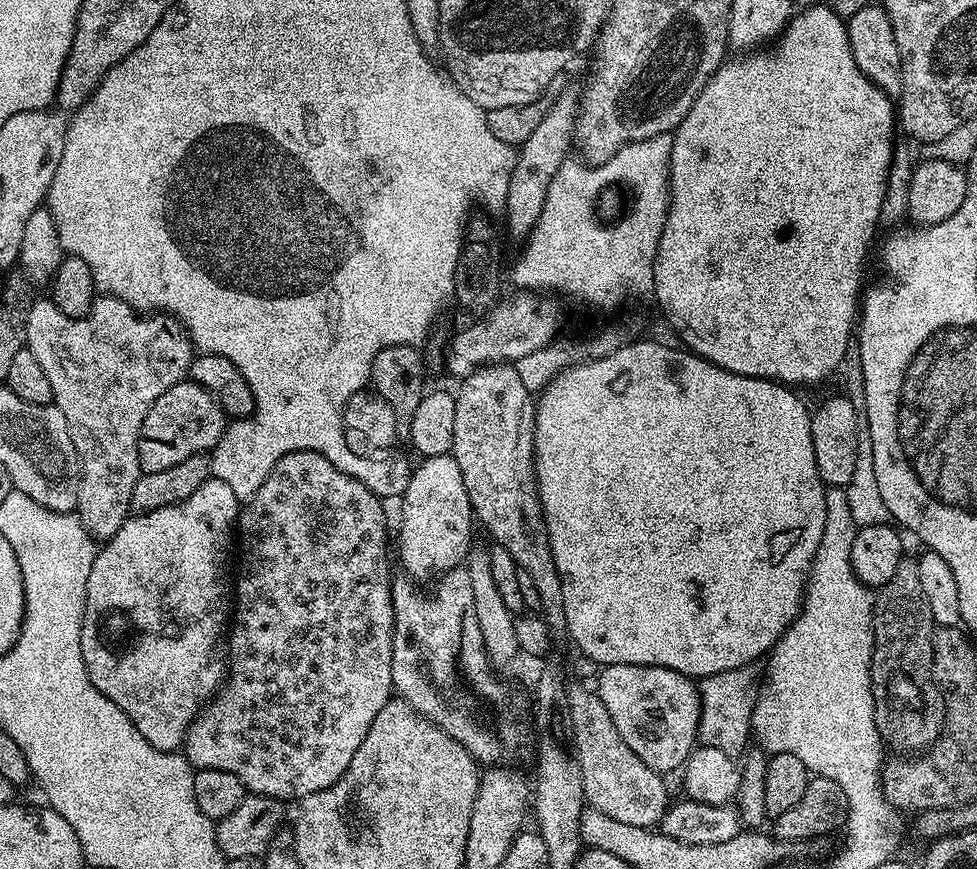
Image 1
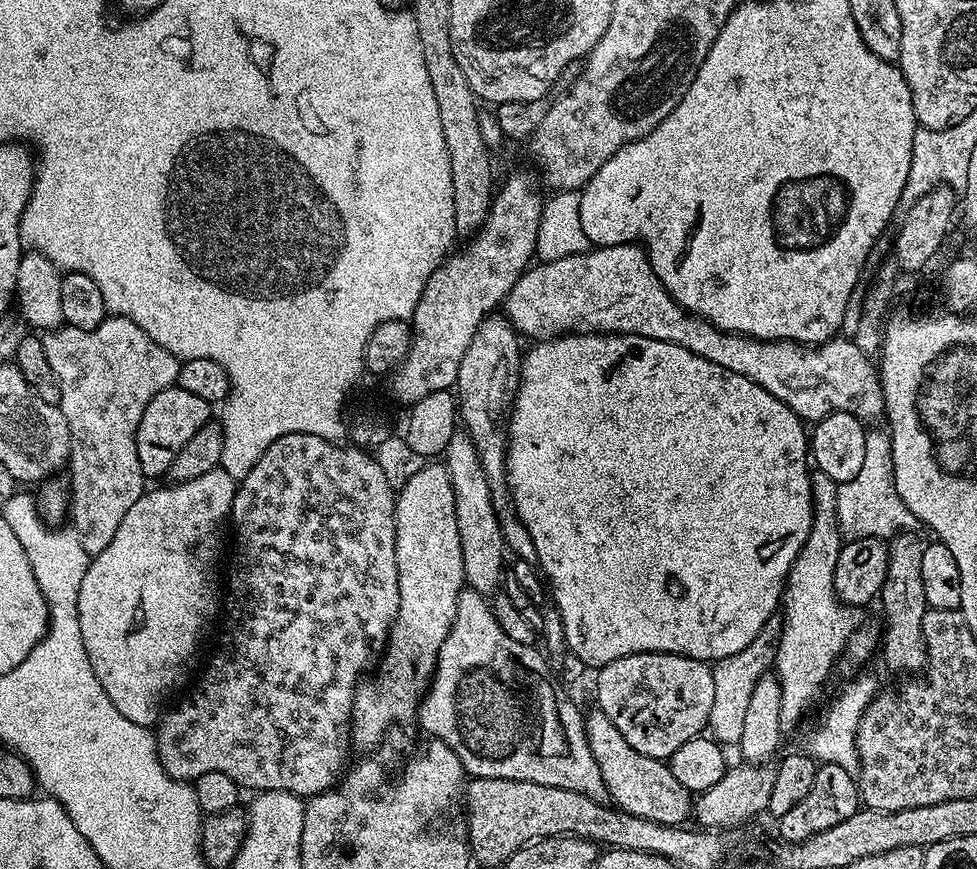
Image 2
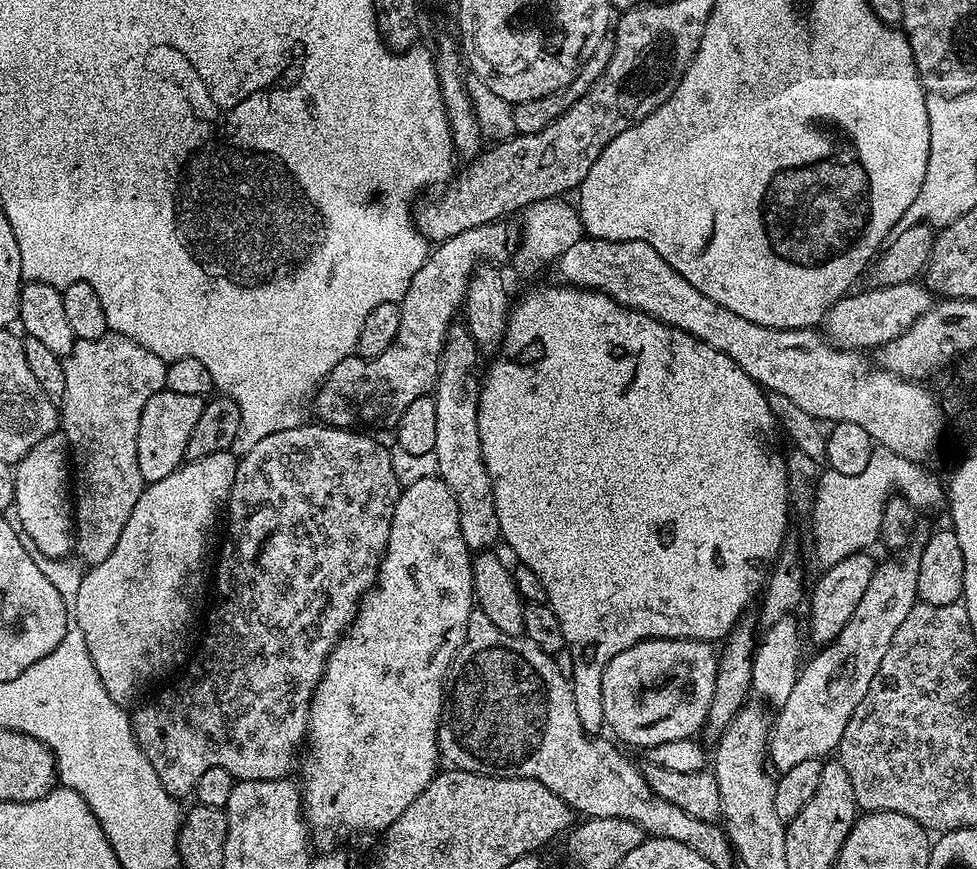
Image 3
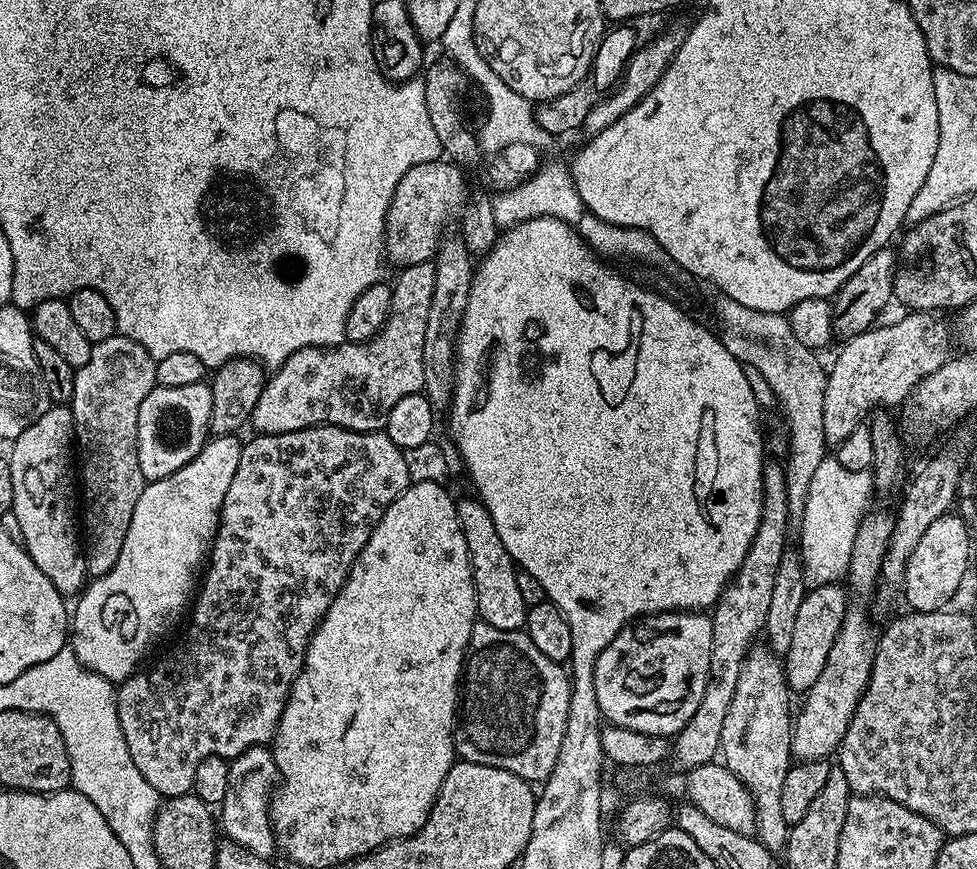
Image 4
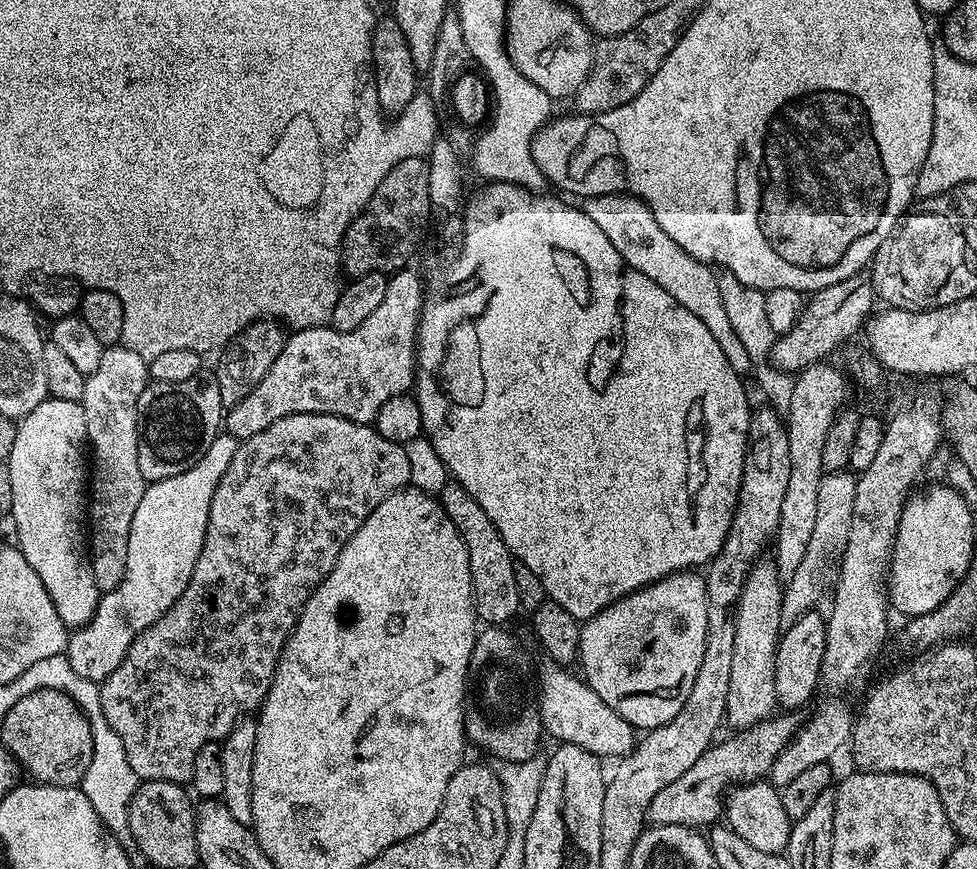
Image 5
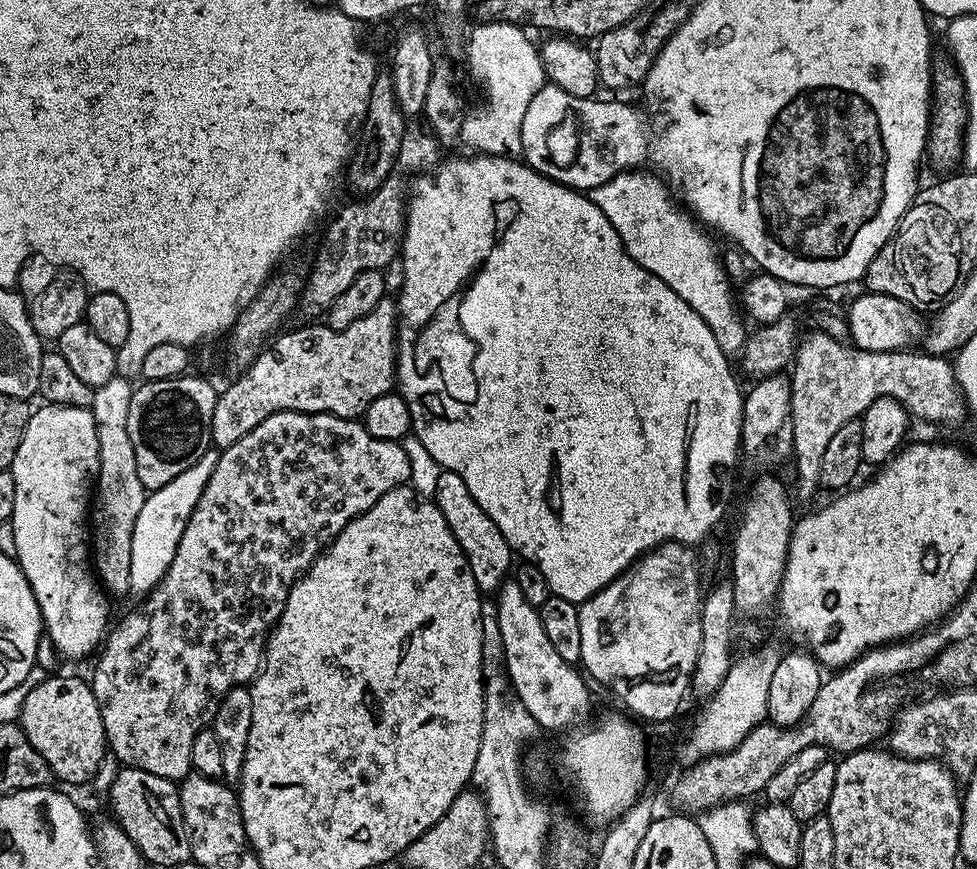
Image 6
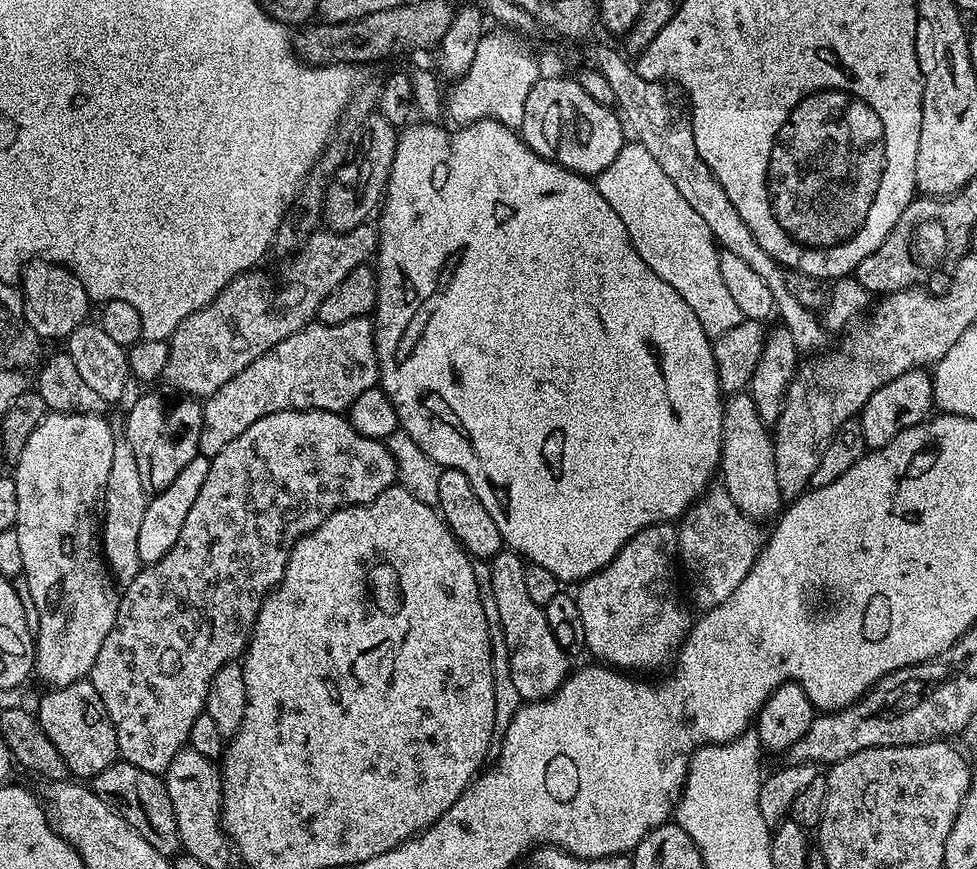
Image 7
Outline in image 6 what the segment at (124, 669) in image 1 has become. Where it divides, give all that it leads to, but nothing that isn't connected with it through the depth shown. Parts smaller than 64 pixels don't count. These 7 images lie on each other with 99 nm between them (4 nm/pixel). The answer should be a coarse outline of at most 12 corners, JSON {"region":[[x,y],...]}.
{"region":[[209,450],[148,492],[134,522],[129,593],[170,570],[214,474]]}

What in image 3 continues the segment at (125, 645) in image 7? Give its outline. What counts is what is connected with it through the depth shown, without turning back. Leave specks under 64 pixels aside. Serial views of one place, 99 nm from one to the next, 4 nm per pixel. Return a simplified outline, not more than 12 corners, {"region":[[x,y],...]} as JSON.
{"region":[[391,451],[239,457],[204,668],[130,716],[158,782],[282,780],[380,573]]}

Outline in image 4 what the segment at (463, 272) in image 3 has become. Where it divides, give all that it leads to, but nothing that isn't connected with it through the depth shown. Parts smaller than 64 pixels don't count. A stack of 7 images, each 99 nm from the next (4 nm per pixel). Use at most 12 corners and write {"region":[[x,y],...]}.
{"region":[[435,263],[399,269],[365,344],[303,348],[251,427],[382,432],[424,387]]}

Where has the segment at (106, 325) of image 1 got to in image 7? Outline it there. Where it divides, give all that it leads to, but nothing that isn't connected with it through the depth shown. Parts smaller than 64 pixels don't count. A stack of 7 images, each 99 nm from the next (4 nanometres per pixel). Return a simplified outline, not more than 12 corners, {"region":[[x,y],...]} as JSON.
{"region":[[127,438],[114,442],[100,551],[117,585],[141,570],[150,493]]}

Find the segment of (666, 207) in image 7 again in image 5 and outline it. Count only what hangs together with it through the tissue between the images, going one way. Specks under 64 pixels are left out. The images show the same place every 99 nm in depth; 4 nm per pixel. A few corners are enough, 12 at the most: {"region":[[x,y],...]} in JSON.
{"region":[[583,197],[584,212],[638,274],[682,302],[741,378],[716,272],[682,250],[643,200]]}

